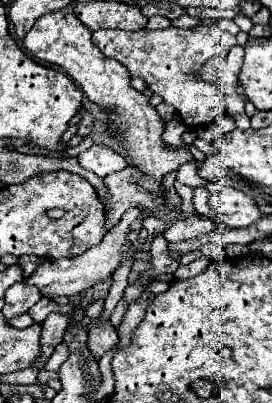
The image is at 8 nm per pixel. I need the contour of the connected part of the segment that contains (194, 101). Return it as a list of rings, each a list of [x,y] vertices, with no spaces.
[[[199,25],[195,29],[169,27],[163,31],[121,31],[103,29],[93,33],[93,43],[103,55],[117,59],[127,67],[131,77],[141,77],[153,95],[159,95],[163,103],[173,105],[187,127],[203,127],[217,119],[225,111],[225,93],[217,83],[201,79],[201,69],[209,59],[225,59],[229,49],[237,43],[233,35],[215,25]]]

